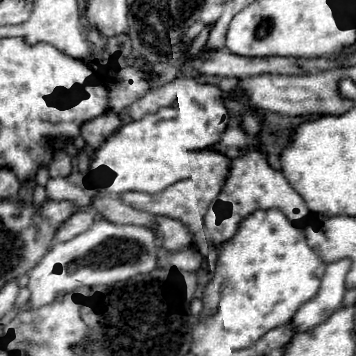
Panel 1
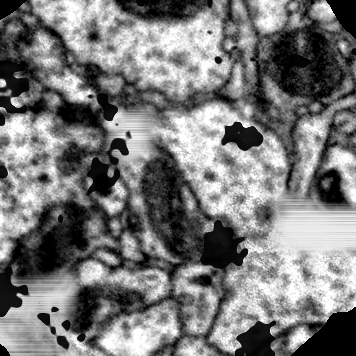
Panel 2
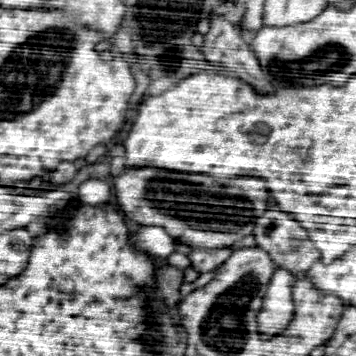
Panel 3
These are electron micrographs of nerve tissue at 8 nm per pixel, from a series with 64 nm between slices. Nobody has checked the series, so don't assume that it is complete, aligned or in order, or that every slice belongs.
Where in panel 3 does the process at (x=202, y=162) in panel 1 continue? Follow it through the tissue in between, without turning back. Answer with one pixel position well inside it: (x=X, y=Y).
(x=204, y=214)

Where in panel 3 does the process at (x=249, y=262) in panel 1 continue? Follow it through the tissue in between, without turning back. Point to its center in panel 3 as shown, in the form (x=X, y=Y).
(x=278, y=308)

